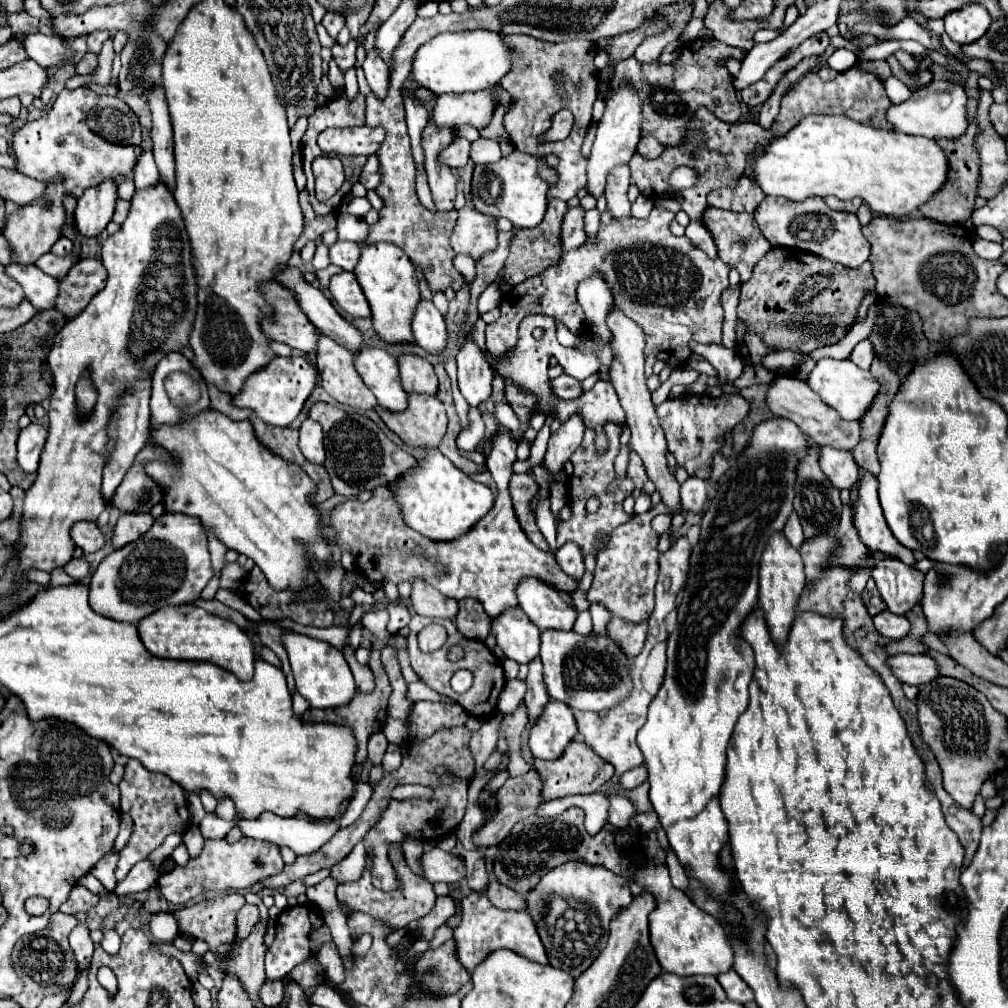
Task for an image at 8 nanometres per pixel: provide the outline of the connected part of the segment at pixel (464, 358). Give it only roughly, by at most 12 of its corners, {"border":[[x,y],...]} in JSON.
{"border":[[474,341],[458,355],[458,387],[470,407],[488,401],[492,369]]}

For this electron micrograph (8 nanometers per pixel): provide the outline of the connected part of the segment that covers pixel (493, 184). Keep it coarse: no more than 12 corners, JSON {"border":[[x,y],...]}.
{"border":[[514,149],[476,165],[480,213],[536,227],[548,183],[536,157]]}

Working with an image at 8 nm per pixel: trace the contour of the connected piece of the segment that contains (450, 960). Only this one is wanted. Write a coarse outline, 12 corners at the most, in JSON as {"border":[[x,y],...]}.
{"border":[[456,941],[416,961],[418,985],[450,995],[470,981],[456,957]]}

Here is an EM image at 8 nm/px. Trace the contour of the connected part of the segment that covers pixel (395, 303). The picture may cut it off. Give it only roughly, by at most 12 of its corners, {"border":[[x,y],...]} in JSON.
{"border":[[366,245],[354,273],[372,327],[390,345],[414,343],[420,303],[408,255]]}

